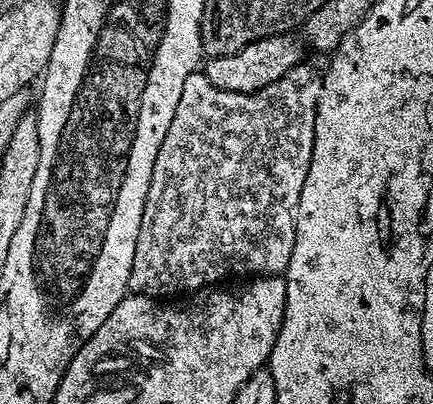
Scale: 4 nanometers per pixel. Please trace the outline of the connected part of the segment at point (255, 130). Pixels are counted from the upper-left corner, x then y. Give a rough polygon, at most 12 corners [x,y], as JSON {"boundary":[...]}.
{"boundary":[[320,68],[202,70],[157,149],[130,294],[283,275]]}

